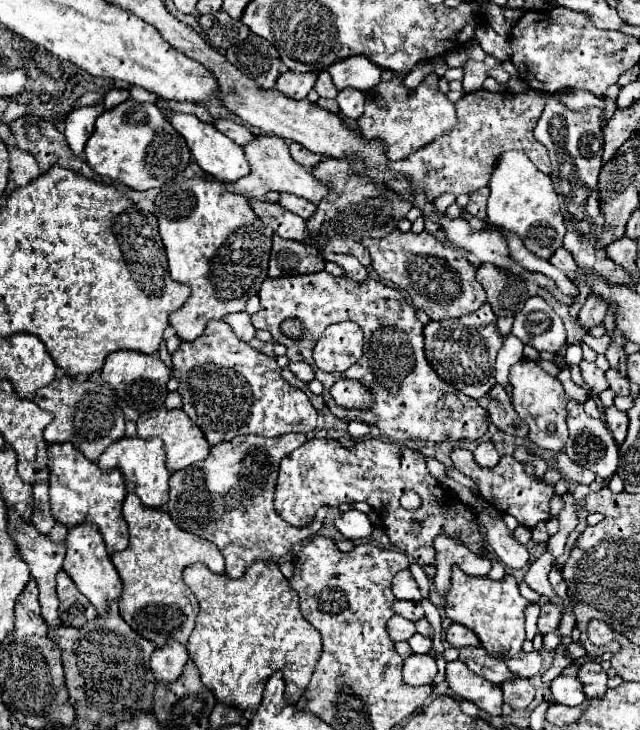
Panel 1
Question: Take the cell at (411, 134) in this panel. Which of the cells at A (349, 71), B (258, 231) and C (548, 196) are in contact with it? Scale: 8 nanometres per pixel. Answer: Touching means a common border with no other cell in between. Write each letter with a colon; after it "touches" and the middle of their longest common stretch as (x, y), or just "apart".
A: touches (378, 84)
B: apart
C: apart

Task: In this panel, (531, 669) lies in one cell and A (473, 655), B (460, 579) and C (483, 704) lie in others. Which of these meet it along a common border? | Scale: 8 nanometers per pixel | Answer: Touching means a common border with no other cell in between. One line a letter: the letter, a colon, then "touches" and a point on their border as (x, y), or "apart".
A: touches (509, 668)
B: touches (513, 656)
C: apart

